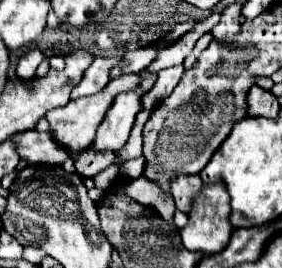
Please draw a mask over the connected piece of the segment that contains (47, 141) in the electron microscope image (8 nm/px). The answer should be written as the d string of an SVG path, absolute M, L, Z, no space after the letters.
M23 131L17 135L19 143L19 155L27 159L31 165L37 163L47 163L47 165L59 165L65 159L69 159L69 151L61 147L53 135L49 133L39 133L39 131Z

